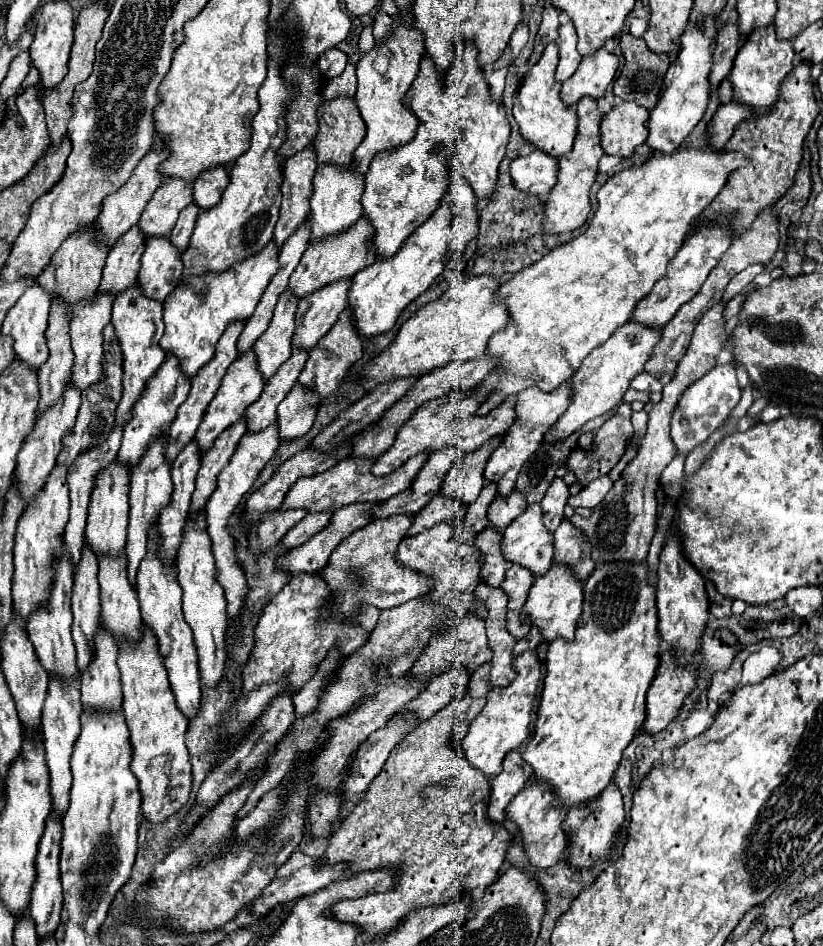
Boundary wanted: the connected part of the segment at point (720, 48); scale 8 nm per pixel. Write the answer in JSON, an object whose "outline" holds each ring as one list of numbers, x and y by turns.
{"outline":[[725,24,721,28,721,32,717,32,715,38,715,50,713,50,713,66,711,66,711,74,709,74,709,84,711,84,711,92,719,88,719,84,729,76,735,54,739,50,739,28,737,24,729,26]]}

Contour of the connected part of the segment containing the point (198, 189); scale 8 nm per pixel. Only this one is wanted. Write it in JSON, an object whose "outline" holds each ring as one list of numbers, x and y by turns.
{"outline":[[225,166,211,168,209,172,203,172,193,182,193,198,195,198,195,204,199,208,203,208,203,210,213,208,221,200,227,184,229,184,229,174,227,174]]}

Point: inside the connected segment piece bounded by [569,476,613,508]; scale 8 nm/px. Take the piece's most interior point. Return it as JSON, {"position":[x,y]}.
{"position":[589,497]}

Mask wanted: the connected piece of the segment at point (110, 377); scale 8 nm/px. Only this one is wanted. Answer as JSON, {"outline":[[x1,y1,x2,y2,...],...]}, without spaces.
{"outline":[[107,324,103,330,103,350,105,350,105,358,101,364,105,364,105,376,97,382,89,386,89,392,83,394,83,404,79,408,77,414,77,422,73,426,73,432,69,436,65,436,65,448,61,448,61,456,57,456,57,464,65,464,67,468,73,466,77,454,99,446,105,442,105,438,109,436,113,422,115,422,115,408,121,400,121,376,123,376,123,356,121,356,121,348,119,348,119,340,113,332,113,324]]}

